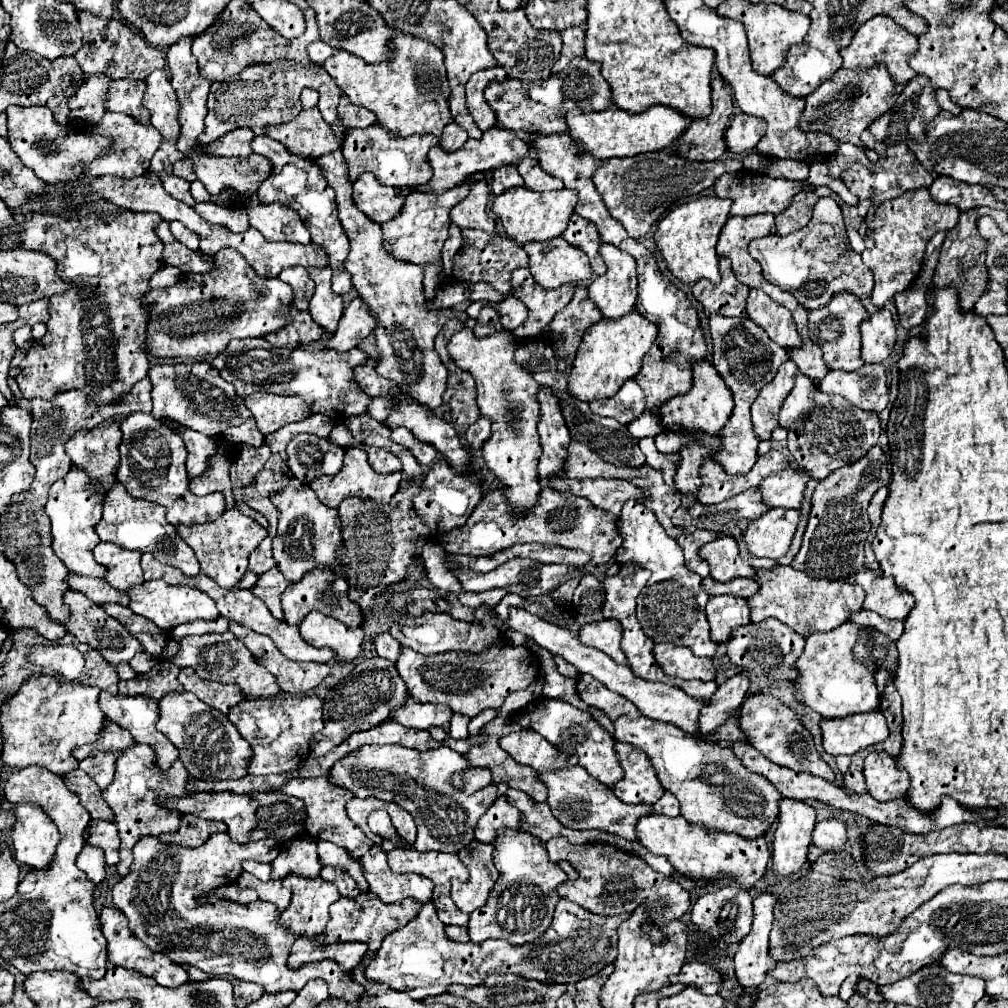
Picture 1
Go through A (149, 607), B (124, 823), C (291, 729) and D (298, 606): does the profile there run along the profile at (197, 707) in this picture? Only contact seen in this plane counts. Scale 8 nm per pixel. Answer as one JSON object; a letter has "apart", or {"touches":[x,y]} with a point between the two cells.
{"A":"apart","B":{"touches":[185,768]},"C":{"touches":[243,739]},"D":"apart"}

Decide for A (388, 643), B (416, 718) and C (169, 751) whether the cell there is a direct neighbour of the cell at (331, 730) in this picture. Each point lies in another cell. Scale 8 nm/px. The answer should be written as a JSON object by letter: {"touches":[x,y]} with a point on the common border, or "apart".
{"A":{"touches":[387,659]},"B":{"touches":[398,707]},"C":"apart"}

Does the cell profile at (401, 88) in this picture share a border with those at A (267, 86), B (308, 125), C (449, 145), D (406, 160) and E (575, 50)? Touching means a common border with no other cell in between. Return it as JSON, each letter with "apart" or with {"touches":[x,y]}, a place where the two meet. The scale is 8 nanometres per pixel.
{"A":{"touches":[333,79]},"B":"apart","C":{"touches":[444,127]},"D":{"touches":[406,135]},"E":"apart"}

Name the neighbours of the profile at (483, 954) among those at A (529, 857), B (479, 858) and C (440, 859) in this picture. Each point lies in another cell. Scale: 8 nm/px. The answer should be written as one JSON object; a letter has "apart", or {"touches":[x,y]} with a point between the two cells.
{"A":{"touches":[506,940]},"B":"apart","C":{"touches":[437,913]}}

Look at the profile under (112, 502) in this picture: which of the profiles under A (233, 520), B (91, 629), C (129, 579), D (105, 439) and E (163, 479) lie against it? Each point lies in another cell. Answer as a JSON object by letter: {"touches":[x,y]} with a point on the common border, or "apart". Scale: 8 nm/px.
{"A":{"touches":[189,547]},"B":"apart","C":{"touches":[121,547]},"D":{"touches":[110,487]},"E":{"touches":[147,500]}}

